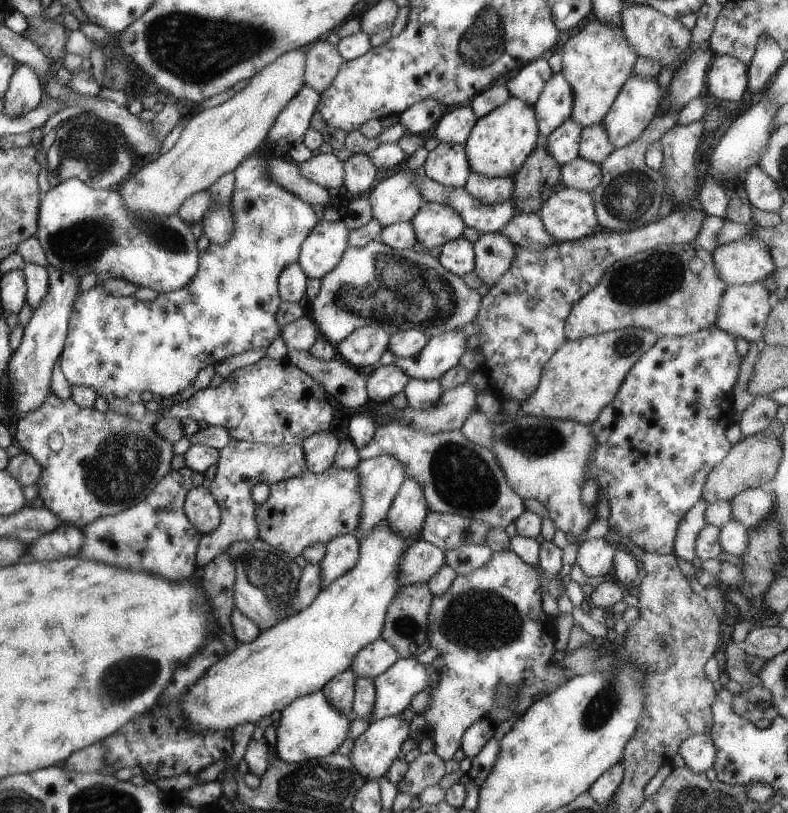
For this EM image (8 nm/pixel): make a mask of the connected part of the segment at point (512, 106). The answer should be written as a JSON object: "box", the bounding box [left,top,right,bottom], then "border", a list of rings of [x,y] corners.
{"box":[464,96,541,178],"border":[[[511,96],[504,104],[477,119],[464,145],[471,170],[494,178],[513,177],[540,142],[541,134],[534,106]]]}

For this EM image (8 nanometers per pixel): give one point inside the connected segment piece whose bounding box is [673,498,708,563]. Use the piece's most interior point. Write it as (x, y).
(693, 522)

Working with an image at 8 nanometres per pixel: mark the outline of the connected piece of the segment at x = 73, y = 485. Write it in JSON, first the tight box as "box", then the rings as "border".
{"box":[15,392,175,529],"border":[[[50,392],[40,408],[21,417],[15,439],[21,450],[30,453],[41,464],[36,485],[44,507],[58,515],[62,523],[83,529],[98,517],[122,512],[144,500],[164,475],[171,471],[170,463],[175,455],[173,444],[154,428],[161,414],[174,404],[170,397],[163,398],[162,401],[162,404],[147,408],[144,420],[135,421],[110,410],[102,413],[94,408],[82,408],[74,403],[72,397],[60,400]]]}

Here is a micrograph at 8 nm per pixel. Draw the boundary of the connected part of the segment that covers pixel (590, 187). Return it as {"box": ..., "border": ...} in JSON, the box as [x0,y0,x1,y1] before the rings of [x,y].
{"box":[561,156,601,192],"border":[[[580,156],[561,166],[561,185],[566,187],[591,192],[600,184],[601,178],[601,164]]]}

